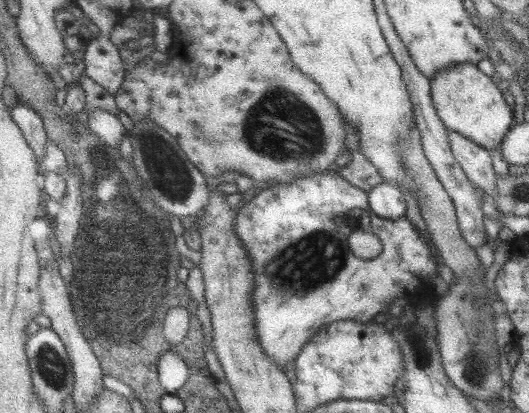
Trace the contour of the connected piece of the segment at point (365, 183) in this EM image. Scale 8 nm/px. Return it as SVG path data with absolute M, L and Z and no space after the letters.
M353 151L352 157L349 164L335 168L339 176L342 176L349 184L363 189L366 193L382 182L378 170L375 170L375 167L365 159L363 153Z

